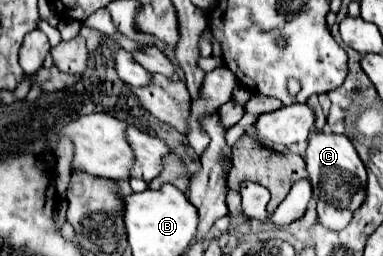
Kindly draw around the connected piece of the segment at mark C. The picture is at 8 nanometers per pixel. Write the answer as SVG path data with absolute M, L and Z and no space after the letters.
M312 132L306 152L306 166L316 196L318 222L330 230L342 230L350 224L356 208L366 200L366 166L360 160L352 140L348 136L326 136L324 132Z

